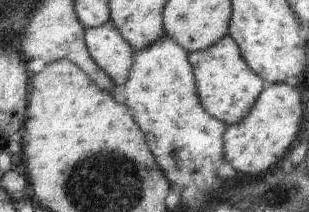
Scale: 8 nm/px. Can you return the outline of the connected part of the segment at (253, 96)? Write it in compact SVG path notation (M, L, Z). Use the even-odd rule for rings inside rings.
M233 36L225 37L215 47L199 53L190 53L190 57L193 67L196 68L201 101L209 113L228 125L243 123L251 115L269 82L248 64L237 40Z

